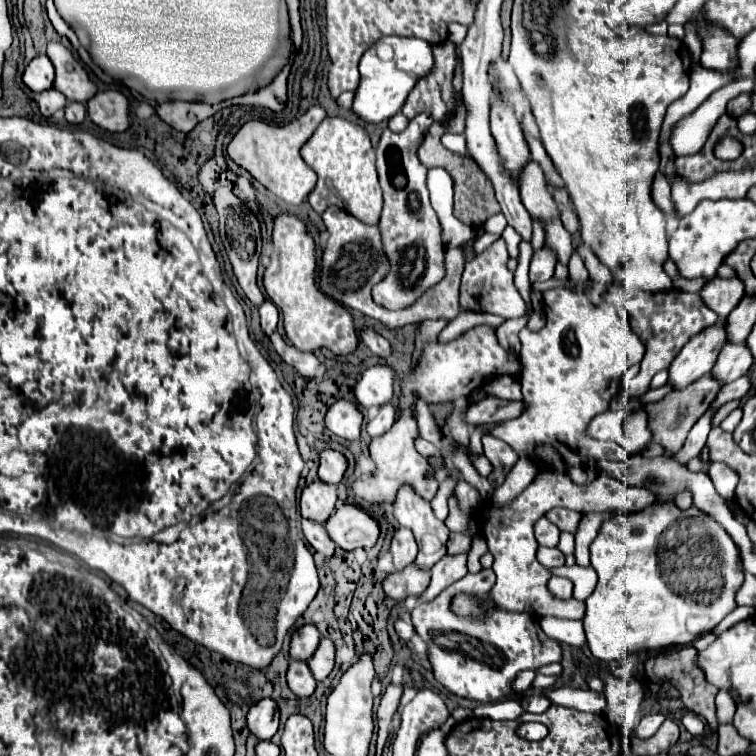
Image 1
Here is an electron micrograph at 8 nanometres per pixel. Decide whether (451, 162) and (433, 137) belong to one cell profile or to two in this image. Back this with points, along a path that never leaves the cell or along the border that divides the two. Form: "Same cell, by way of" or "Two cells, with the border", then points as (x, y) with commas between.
Same cell, by way of (450, 161)

